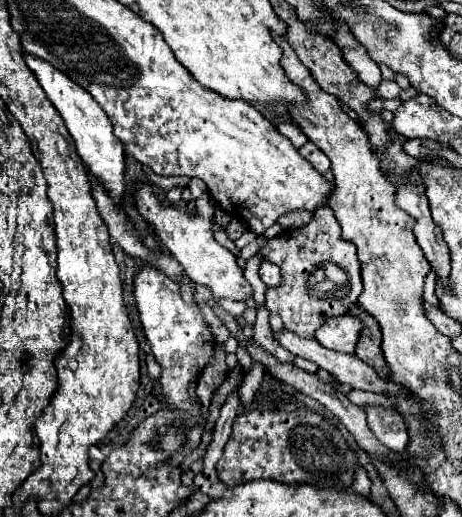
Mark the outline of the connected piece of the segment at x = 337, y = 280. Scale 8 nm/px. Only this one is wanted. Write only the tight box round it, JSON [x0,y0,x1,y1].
[261,207,363,337]

